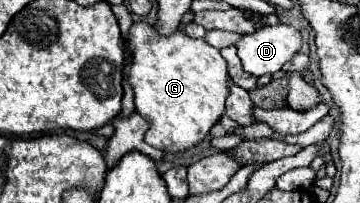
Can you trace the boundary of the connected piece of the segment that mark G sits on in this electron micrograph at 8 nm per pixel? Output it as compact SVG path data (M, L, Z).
M133 23L127 47L133 55L127 79L135 91L135 109L151 121L145 141L165 153L183 153L199 145L225 115L229 75L221 53L203 39L191 39L179 29L161 37L147 23Z

